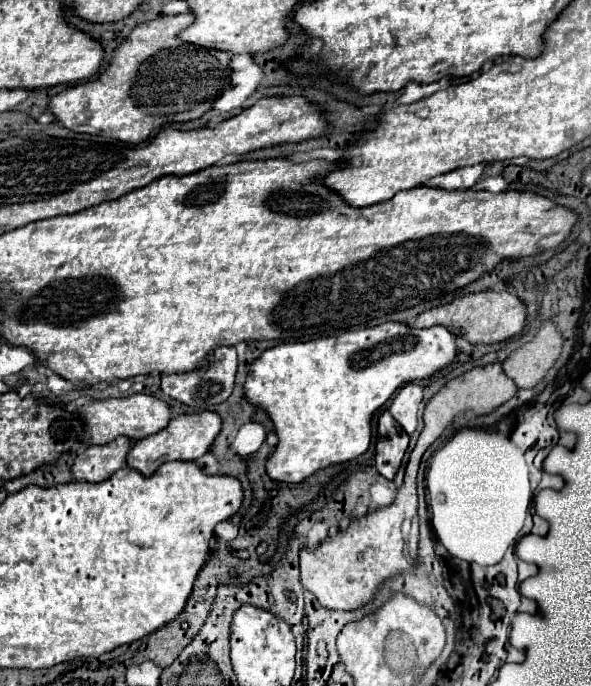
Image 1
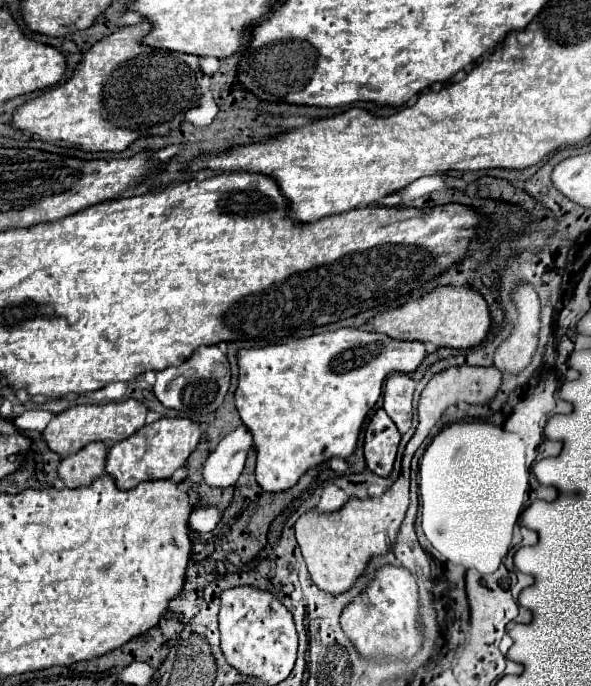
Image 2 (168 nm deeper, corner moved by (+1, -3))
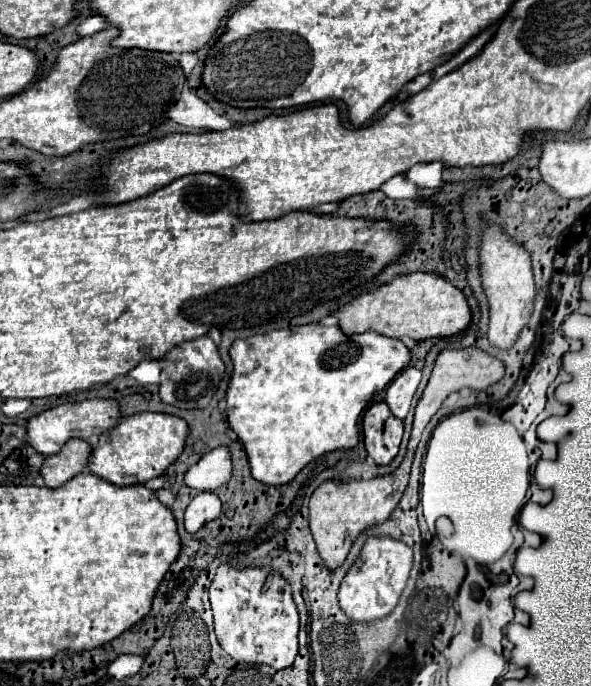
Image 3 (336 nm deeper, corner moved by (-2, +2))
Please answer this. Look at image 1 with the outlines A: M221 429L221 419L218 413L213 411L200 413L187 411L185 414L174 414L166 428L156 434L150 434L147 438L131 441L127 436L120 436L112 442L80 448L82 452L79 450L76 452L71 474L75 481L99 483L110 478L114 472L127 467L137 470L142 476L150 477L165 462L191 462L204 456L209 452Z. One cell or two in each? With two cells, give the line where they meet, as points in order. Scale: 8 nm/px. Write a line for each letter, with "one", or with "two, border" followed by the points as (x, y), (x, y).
A: two, border (133, 441), (125, 456), (125, 464), (127, 466)

